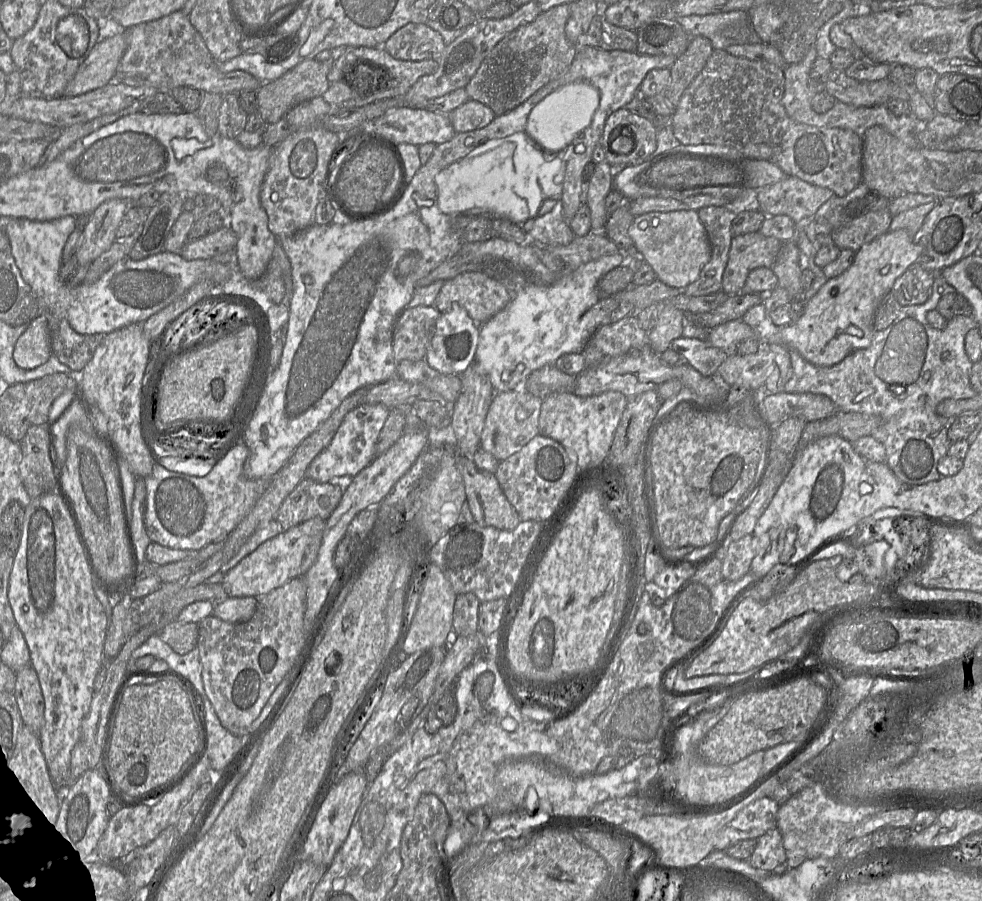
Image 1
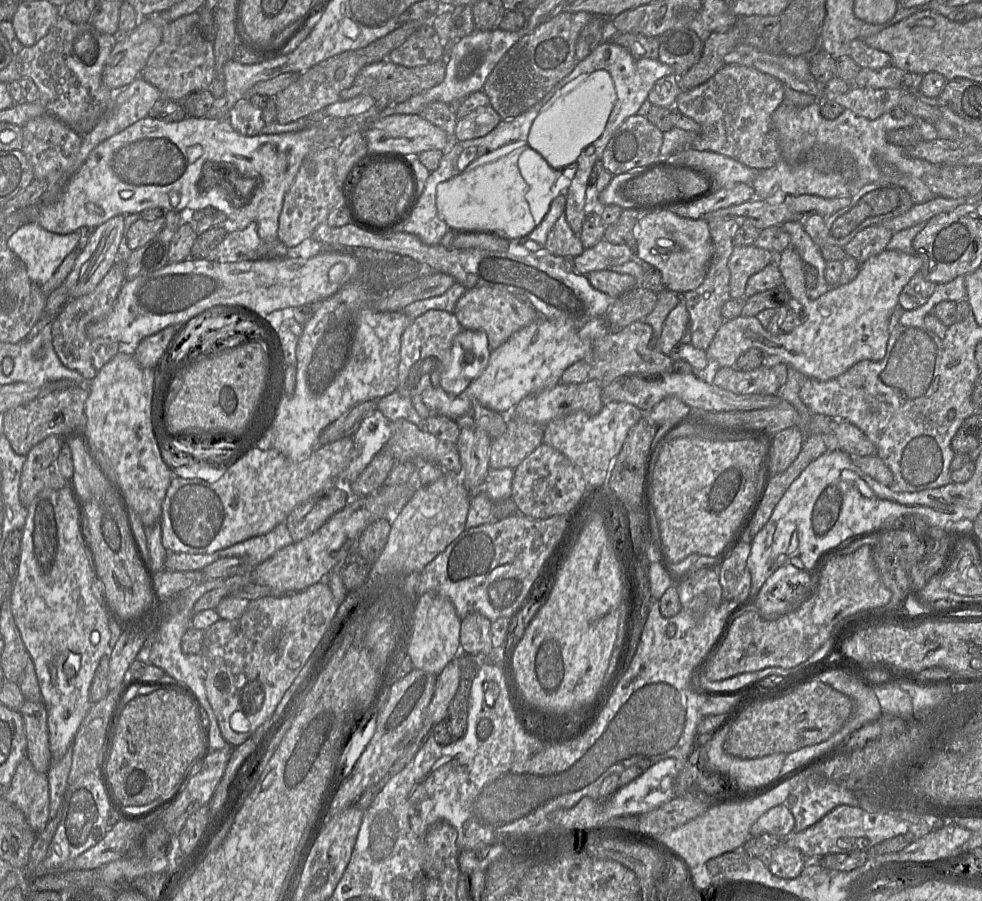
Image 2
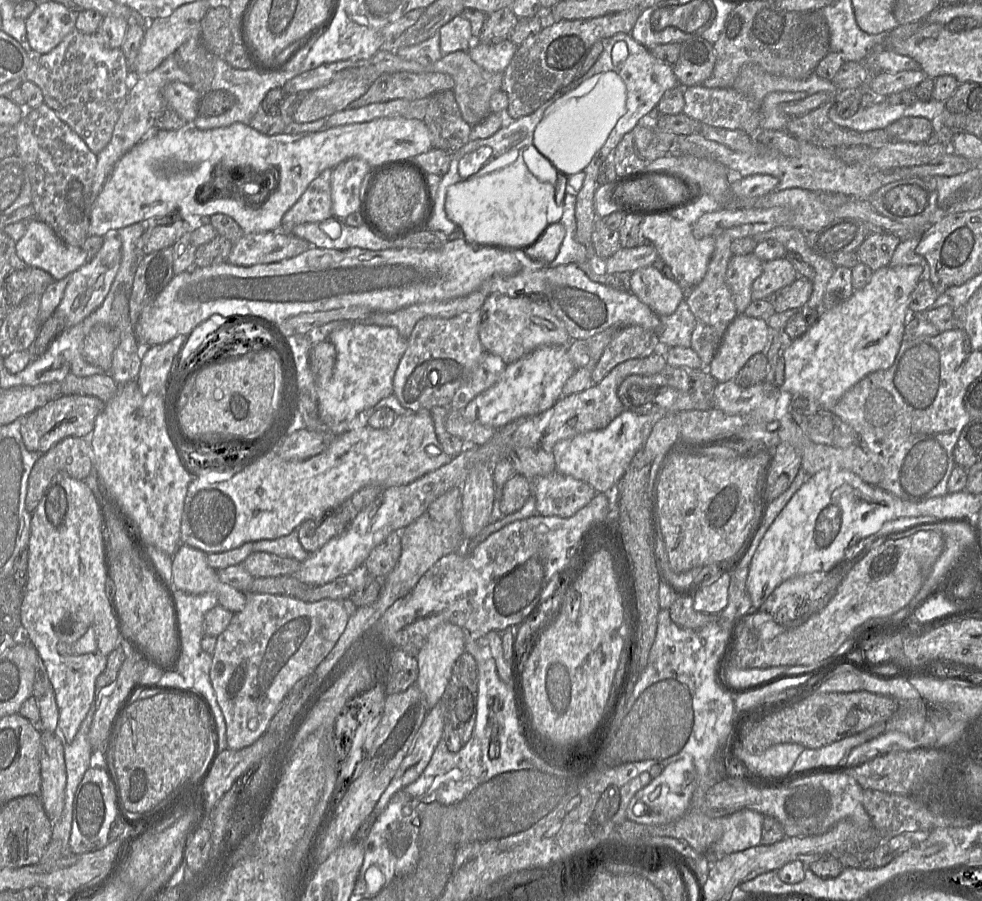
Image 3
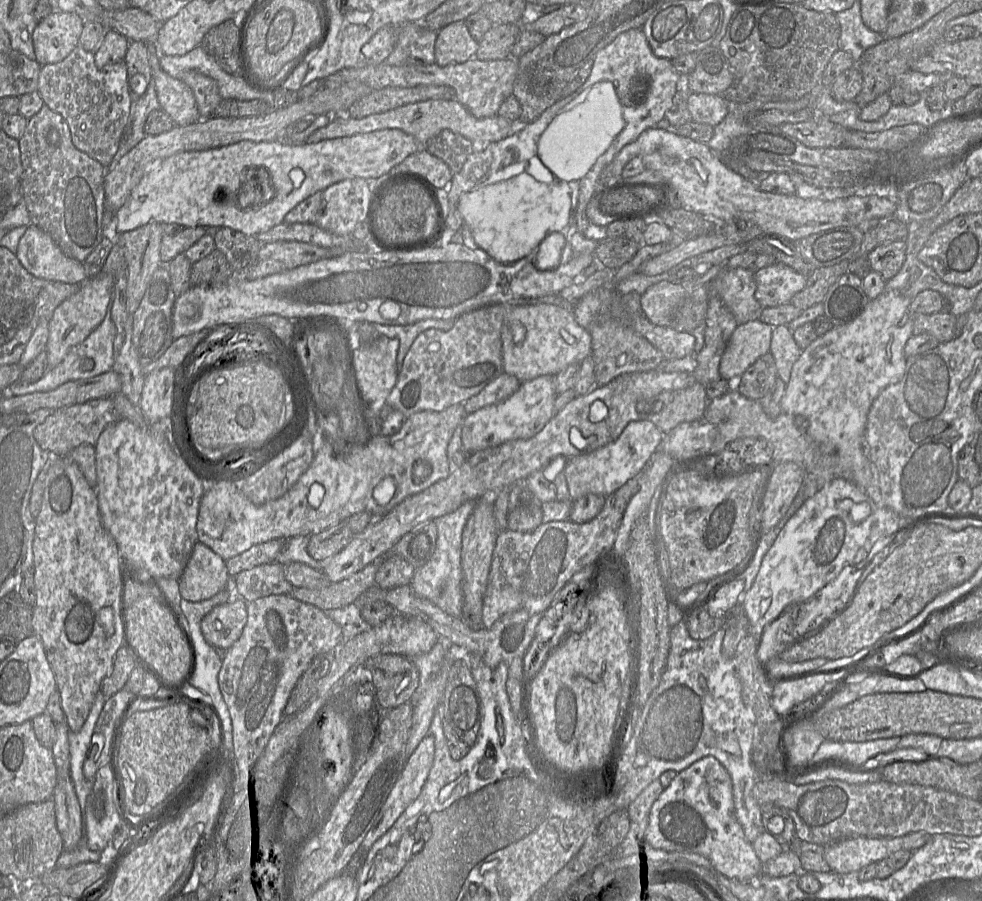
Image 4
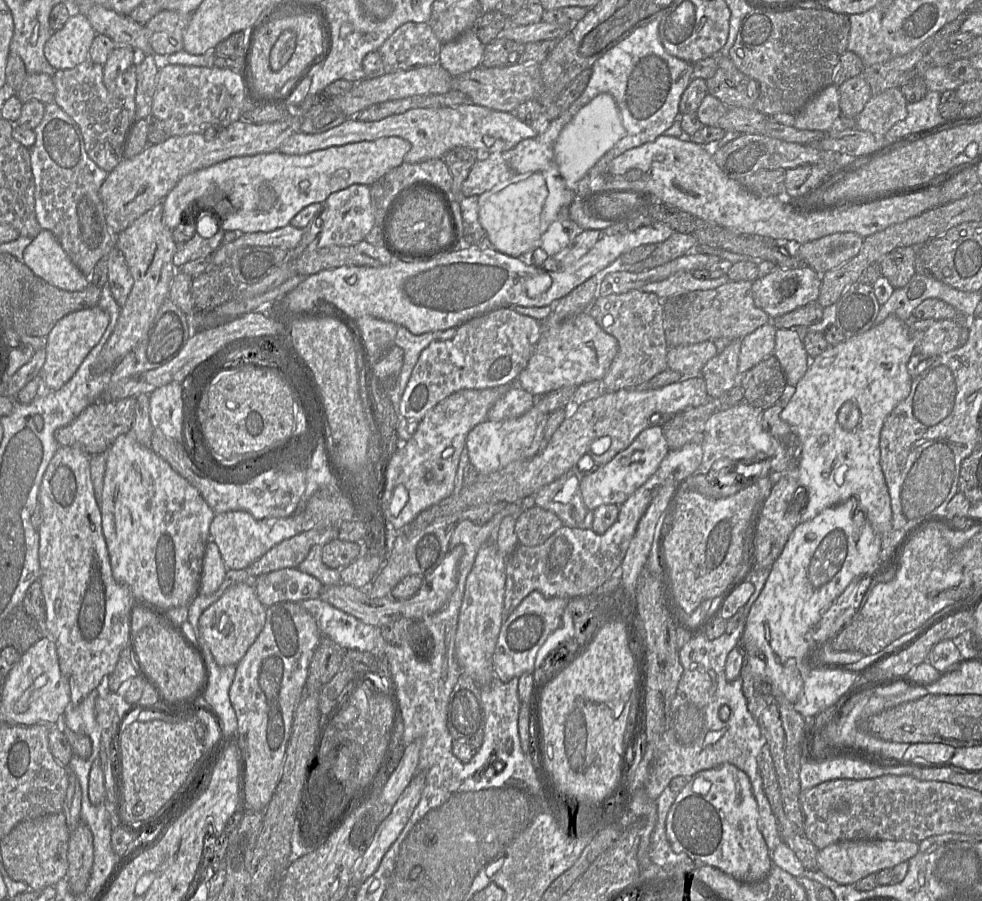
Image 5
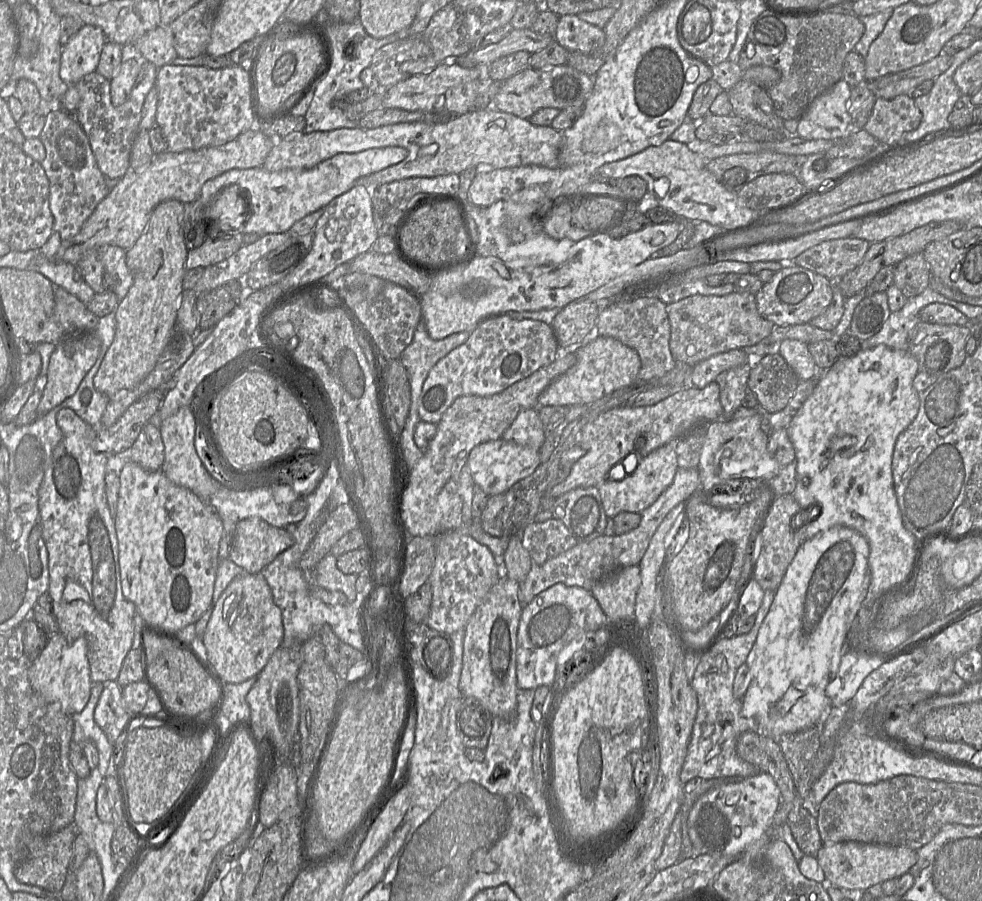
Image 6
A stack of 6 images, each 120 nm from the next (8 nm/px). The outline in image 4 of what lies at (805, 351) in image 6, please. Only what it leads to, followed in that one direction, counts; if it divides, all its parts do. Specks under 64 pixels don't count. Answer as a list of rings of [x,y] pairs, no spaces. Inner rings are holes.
[[[787,325],[773,327],[769,352],[775,360],[778,377],[785,385],[790,381],[792,367],[802,351],[794,340],[793,331]]]

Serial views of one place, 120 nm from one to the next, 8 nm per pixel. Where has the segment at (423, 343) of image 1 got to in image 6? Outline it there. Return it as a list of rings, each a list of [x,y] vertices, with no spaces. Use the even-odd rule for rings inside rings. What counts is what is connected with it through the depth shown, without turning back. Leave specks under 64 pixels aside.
[[[495,315],[477,325],[469,339],[440,359],[429,371],[419,398],[417,412],[421,421],[437,424],[444,412],[460,396],[491,396],[529,377],[542,367],[553,363],[560,347],[551,325],[539,320],[517,320],[508,315]]]

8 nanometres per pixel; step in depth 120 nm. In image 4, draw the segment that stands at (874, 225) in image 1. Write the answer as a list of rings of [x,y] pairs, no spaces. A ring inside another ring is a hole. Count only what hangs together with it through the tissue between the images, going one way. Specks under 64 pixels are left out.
[[[904,240],[888,242],[877,246],[867,256],[872,270],[888,281],[903,266],[906,258],[906,243]]]

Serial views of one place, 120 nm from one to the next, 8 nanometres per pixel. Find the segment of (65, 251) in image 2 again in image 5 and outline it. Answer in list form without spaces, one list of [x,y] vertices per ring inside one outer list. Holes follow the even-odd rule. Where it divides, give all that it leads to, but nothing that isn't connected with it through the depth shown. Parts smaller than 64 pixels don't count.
[[[42,229],[32,239],[24,250],[23,261],[36,276],[59,289],[81,291],[89,285],[89,277],[72,262],[48,230]]]

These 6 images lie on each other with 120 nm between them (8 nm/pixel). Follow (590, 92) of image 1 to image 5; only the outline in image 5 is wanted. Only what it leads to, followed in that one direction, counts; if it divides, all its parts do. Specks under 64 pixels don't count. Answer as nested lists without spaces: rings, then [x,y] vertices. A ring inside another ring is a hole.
[[[601,93],[583,106],[561,130],[554,144],[554,159],[560,176],[576,194],[577,183],[626,135],[617,104],[608,93]]]

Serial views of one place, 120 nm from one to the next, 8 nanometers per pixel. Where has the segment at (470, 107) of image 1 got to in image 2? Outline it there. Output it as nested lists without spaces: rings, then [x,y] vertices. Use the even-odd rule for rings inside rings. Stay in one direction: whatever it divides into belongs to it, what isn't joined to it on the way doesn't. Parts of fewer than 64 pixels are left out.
[[[482,106],[458,118],[455,139],[471,140],[487,135],[501,121],[499,114],[490,106]]]

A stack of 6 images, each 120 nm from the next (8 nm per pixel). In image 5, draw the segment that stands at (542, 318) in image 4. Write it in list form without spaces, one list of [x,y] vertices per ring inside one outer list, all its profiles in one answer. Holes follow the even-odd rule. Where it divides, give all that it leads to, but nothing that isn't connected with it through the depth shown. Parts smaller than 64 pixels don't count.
[[[581,313],[564,321],[562,324],[553,325],[550,322],[541,323],[541,335],[535,350],[524,370],[519,374],[516,382],[534,397],[541,397],[552,390],[564,386],[576,386],[601,380],[618,352],[617,340],[606,333],[588,313]]]

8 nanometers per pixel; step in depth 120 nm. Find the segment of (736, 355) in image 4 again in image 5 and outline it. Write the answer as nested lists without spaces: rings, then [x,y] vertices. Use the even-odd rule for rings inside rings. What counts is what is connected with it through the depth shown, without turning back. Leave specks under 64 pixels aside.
[[[772,323],[757,328],[740,340],[738,372],[740,376],[773,355],[777,329]]]

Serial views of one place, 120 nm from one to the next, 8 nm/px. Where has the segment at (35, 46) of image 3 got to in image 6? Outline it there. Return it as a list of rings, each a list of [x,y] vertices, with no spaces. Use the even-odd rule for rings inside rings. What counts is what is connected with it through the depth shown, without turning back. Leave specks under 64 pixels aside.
[[[84,24],[63,44],[60,77],[67,85],[74,85],[85,75],[96,71],[107,37],[100,27]]]

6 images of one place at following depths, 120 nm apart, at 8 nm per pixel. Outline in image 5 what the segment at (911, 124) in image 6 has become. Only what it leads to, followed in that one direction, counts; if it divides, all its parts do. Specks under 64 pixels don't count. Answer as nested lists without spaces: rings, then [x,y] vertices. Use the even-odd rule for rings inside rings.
[[[890,88],[874,95],[856,118],[857,127],[875,135],[885,136],[897,122],[907,117],[905,96],[899,88]]]

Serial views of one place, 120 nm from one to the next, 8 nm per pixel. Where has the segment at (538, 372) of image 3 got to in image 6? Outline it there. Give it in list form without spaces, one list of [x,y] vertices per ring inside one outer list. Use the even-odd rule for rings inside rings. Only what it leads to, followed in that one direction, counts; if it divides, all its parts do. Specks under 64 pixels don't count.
[[[504,438],[475,446],[468,458],[468,466],[472,479],[487,496],[505,493],[517,482],[530,476],[539,465],[539,451]]]

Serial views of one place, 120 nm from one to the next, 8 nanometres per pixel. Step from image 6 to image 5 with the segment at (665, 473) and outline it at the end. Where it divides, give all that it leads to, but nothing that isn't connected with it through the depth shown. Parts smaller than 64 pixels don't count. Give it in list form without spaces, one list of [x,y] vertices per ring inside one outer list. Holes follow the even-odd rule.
[[[660,426],[643,430],[625,450],[618,453],[609,463],[583,472],[579,480],[579,491],[585,506],[593,511],[605,504],[620,506],[658,469],[670,448]]]

